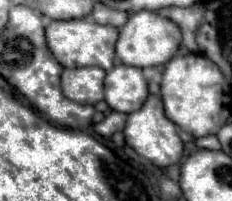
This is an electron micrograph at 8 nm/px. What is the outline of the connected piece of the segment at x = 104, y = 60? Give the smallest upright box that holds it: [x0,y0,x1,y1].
[46,18,118,70]

